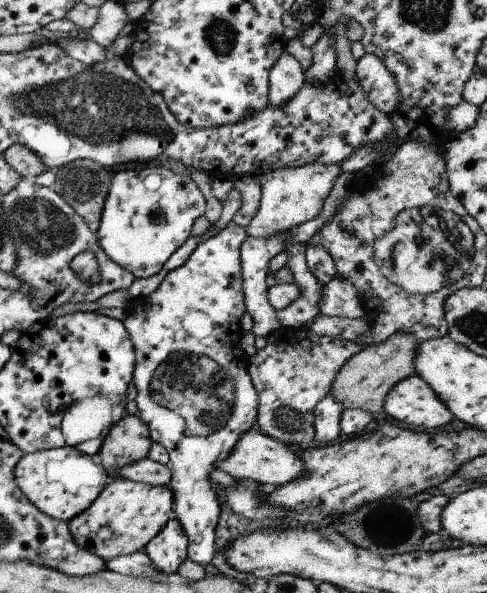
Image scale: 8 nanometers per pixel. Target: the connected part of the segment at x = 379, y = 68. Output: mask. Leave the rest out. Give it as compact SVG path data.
M364 54L357 61L355 79L368 100L382 112L400 103L394 75L373 54Z

